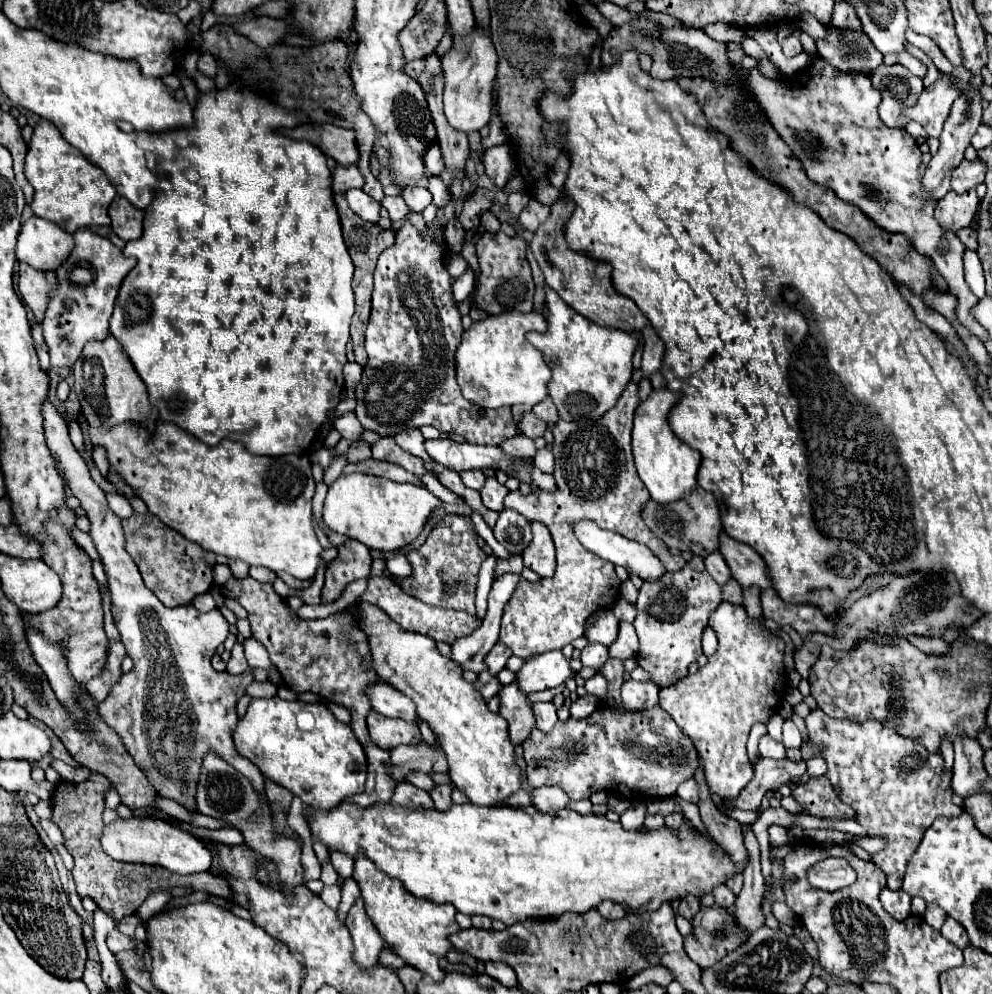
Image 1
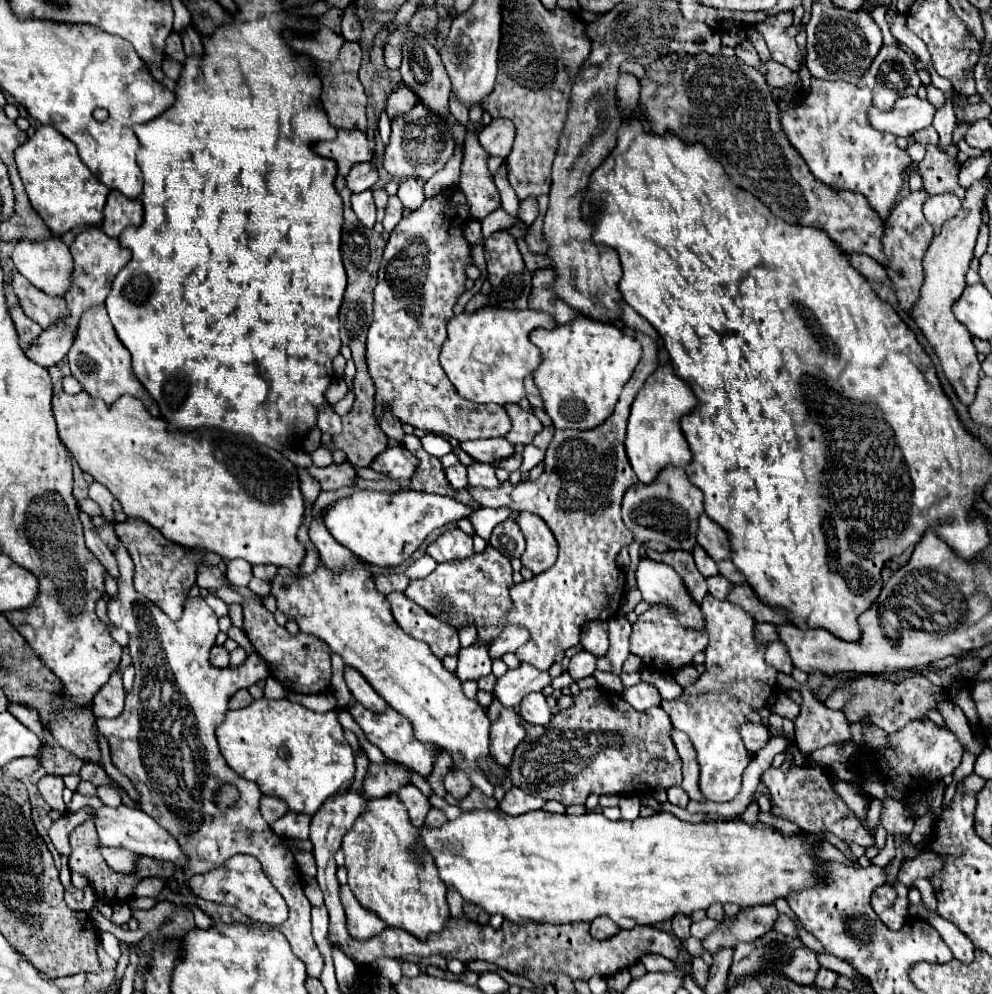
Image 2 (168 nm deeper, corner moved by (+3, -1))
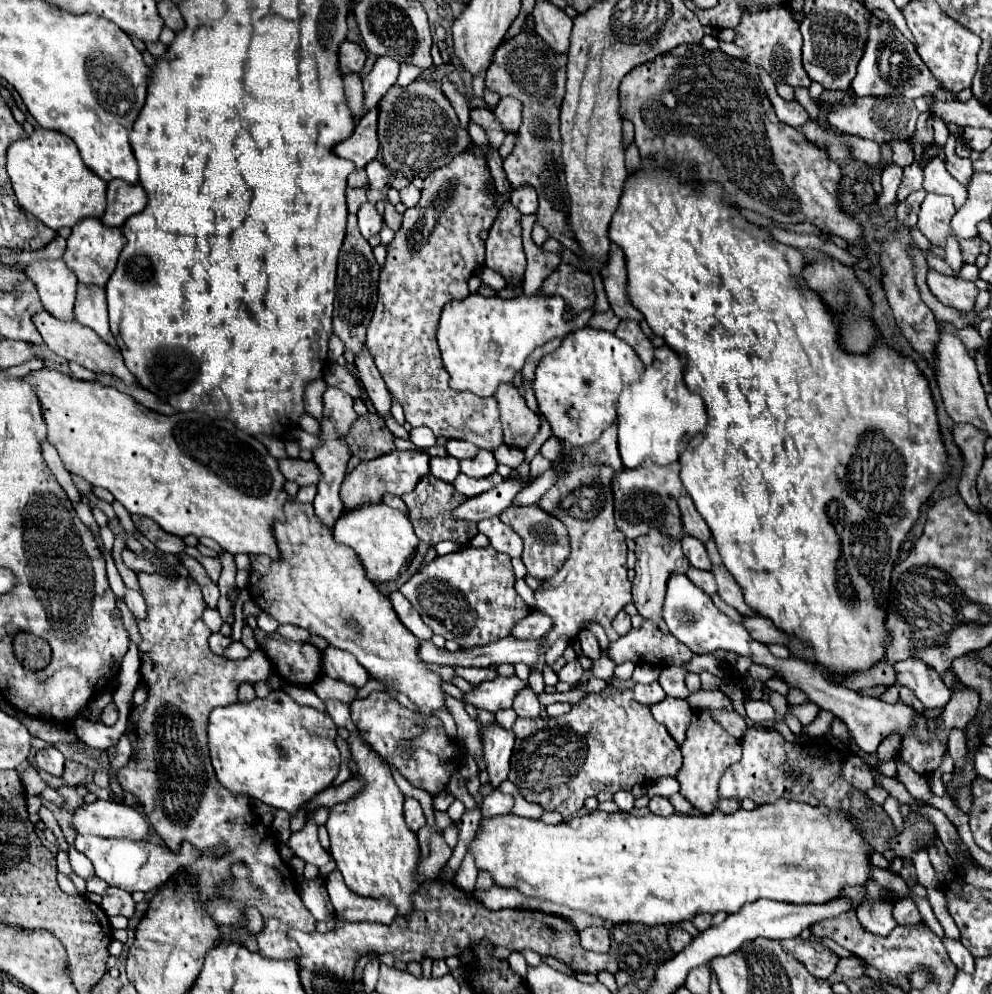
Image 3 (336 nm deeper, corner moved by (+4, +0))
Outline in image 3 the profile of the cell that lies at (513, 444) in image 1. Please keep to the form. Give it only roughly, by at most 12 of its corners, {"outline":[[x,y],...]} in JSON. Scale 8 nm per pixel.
{"outline":[[447,440],[445,450],[457,460],[473,458],[477,446]]}

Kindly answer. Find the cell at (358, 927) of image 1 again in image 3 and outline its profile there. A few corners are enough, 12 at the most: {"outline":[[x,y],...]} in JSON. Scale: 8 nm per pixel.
{"outline":[[335,868],[325,876],[335,916],[345,922],[393,922],[385,898],[353,894]]}

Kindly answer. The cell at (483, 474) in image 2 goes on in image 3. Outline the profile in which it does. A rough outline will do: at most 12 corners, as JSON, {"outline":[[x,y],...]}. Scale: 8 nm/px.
{"outline":[[493,452],[461,460],[461,472],[485,478],[497,468]]}

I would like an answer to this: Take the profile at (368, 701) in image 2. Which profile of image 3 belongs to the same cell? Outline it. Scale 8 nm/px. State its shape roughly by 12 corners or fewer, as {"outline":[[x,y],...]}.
{"outline":[[321,652],[325,674],[363,688],[367,670],[349,652]]}

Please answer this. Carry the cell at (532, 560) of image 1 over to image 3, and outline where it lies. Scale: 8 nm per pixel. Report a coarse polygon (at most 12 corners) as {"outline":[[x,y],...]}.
{"outline":[[537,504],[499,518],[523,538],[531,576],[551,578],[569,558],[565,524]]}

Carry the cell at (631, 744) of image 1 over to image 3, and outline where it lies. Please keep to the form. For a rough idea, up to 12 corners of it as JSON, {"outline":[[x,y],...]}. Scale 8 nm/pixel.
{"outline":[[633,690],[517,718],[509,780],[571,818],[599,790],[677,776]]}

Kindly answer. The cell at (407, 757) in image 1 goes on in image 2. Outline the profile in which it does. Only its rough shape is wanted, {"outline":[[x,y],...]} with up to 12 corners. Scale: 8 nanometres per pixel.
{"outline":[[370,763],[364,795],[388,797],[410,785],[406,765]]}

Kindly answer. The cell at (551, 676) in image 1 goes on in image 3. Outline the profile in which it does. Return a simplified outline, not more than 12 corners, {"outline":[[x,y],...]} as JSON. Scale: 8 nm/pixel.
{"outline":[[517,676],[485,680],[463,694],[475,708],[511,708],[525,686]]}

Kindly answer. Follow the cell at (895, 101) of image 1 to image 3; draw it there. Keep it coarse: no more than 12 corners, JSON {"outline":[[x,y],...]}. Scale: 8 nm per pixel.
{"outline":[[891,20],[871,24],[855,96],[935,96],[915,46]]}

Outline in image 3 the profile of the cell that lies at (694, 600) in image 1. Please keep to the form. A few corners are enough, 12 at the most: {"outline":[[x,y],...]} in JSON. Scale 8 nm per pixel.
{"outline":[[651,622],[609,644],[615,664],[681,666],[693,652]]}

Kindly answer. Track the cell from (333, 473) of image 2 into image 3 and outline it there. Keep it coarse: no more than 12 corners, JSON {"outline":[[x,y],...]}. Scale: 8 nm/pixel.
{"outline":[[279,460],[281,474],[299,486],[319,482],[315,462]]}

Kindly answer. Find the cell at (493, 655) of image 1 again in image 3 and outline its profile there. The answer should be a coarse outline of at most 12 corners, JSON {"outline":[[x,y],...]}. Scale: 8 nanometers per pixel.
{"outline":[[531,612],[513,628],[513,636],[543,638],[553,622],[545,614]]}

